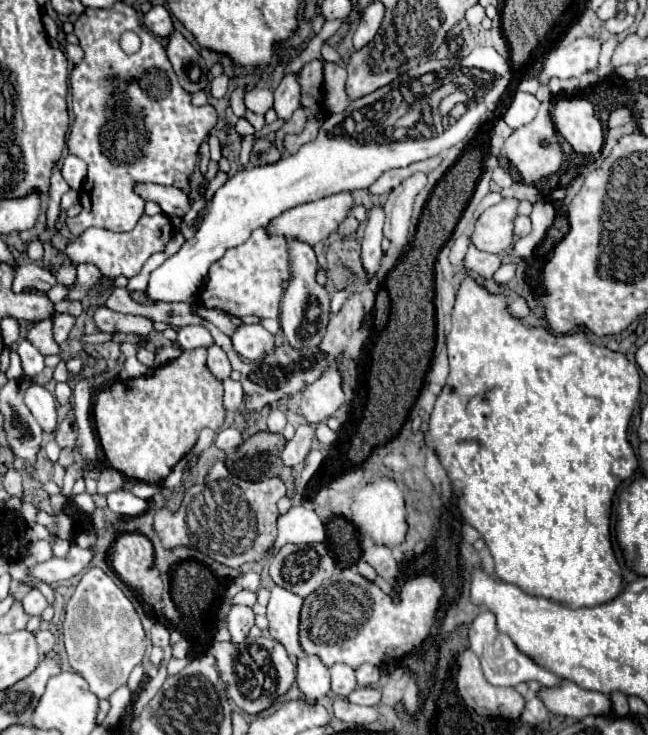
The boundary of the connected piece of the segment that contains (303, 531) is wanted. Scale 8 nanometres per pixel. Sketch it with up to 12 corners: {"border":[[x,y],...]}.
{"border":[[294,505],[278,515],[278,539],[308,545],[324,541],[326,529],[314,511]]}

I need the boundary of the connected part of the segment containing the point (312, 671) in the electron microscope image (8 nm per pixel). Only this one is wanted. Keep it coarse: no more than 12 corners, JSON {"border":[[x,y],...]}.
{"border":[[316,655],[298,659],[296,683],[308,699],[330,691],[330,671]]}

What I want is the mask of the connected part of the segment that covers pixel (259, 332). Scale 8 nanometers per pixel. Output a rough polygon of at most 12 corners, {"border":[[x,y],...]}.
{"border":[[262,325],[232,335],[240,357],[256,361],[274,351],[274,335]]}

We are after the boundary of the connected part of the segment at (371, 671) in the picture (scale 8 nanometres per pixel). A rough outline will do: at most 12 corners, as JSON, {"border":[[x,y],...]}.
{"border":[[364,663],[356,669],[360,687],[376,685],[380,667]]}

